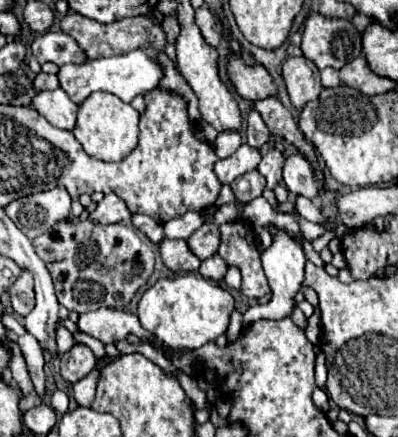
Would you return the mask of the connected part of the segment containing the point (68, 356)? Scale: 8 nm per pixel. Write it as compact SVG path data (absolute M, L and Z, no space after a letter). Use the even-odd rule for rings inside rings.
M76 343L70 351L60 355L60 361L62 361L60 373L70 383L76 383L78 379L86 377L96 367L96 357L92 349L86 347L84 343Z

